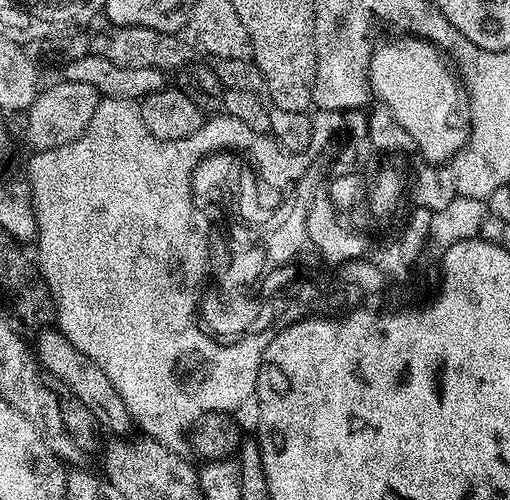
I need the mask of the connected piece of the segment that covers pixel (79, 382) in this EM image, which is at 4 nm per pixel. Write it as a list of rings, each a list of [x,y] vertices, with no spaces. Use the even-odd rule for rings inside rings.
[[[54,330],[54,332],[39,333],[37,348],[35,344],[35,355],[38,365],[46,373],[49,371],[58,380],[58,385],[72,390],[89,407],[91,414],[95,414],[98,425],[104,426],[106,429],[111,428],[115,434],[124,433],[121,431],[128,425],[130,426],[129,411],[123,398],[119,398],[115,386],[111,386],[111,378],[107,378],[107,374],[103,374],[103,370],[99,370],[99,366],[95,366],[95,362],[91,362],[91,358],[84,356],[65,336],[64,332]]]

